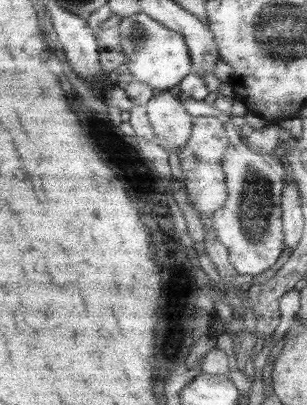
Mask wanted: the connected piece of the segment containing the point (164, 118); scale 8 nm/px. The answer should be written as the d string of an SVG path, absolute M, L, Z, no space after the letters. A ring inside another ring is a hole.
M167 91L152 96L144 108L153 134L152 141L167 154L176 154L189 139L192 117L181 106L178 98Z

